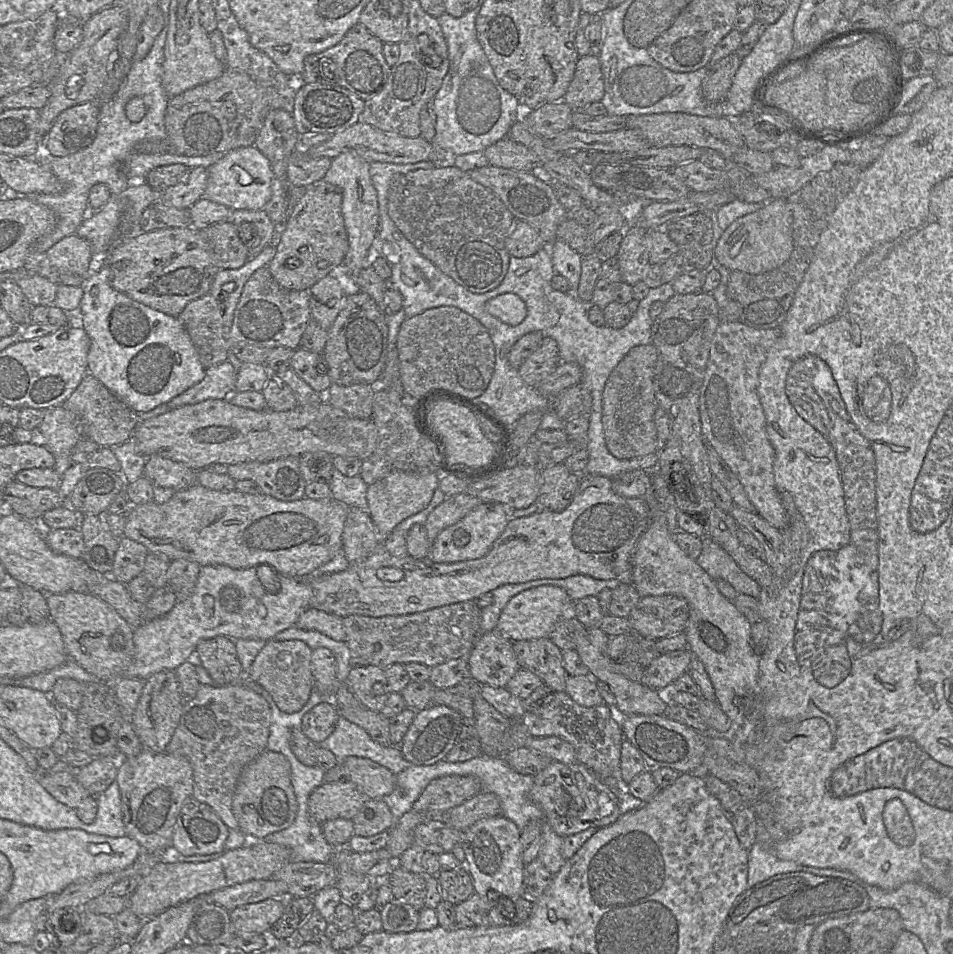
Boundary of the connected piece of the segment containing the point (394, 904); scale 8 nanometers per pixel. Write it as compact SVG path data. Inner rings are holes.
M391 899L380 911L382 931L410 933L416 930L419 910L398 899Z

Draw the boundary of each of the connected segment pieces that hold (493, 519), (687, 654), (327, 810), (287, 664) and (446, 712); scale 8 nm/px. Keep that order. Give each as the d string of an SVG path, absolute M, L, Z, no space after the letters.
M482 502L456 524L442 530L434 540L429 558L435 563L456 563L485 556L508 524L508 509L501 503Z
M682 649L659 655L645 668L642 683L655 690L673 690L673 683L688 672L693 654L689 649Z
M352 781L324 782L317 787L309 797L309 812L320 823L328 820L343 818L352 819L366 802L366 796Z
M269 640L245 675L268 691L282 712L288 714L298 712L308 702L314 689L311 671L312 651L301 640Z
M431 704L422 711L417 711L399 748L411 764L432 765L444 760L447 754L457 744L462 727L461 715L444 705Z

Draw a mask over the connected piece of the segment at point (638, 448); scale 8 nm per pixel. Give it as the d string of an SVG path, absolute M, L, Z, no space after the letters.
M650 343L632 348L610 373L603 390L602 424L609 452L617 459L633 459L657 452L654 414L658 402L653 388L658 353Z

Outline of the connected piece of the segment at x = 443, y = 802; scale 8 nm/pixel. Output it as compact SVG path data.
M451 775L432 780L413 804L412 810L425 815L441 815L482 791L475 776Z

